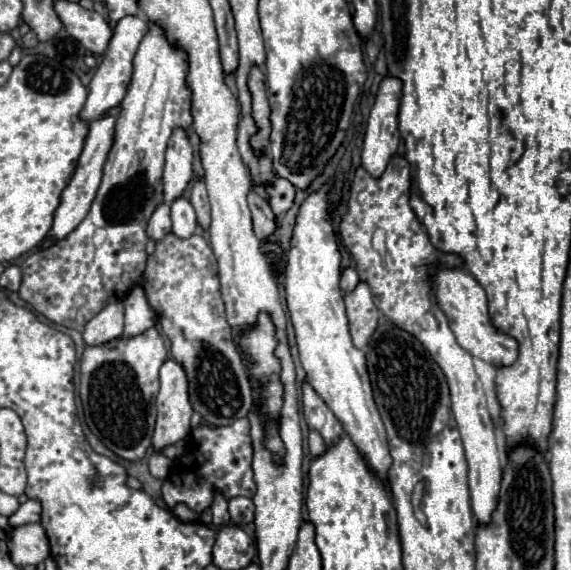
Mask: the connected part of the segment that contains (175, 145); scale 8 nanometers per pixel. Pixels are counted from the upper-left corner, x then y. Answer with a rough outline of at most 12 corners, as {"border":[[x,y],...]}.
{"border":[[174,129],[164,167],[164,201],[182,197],[192,179],[192,147]]}

